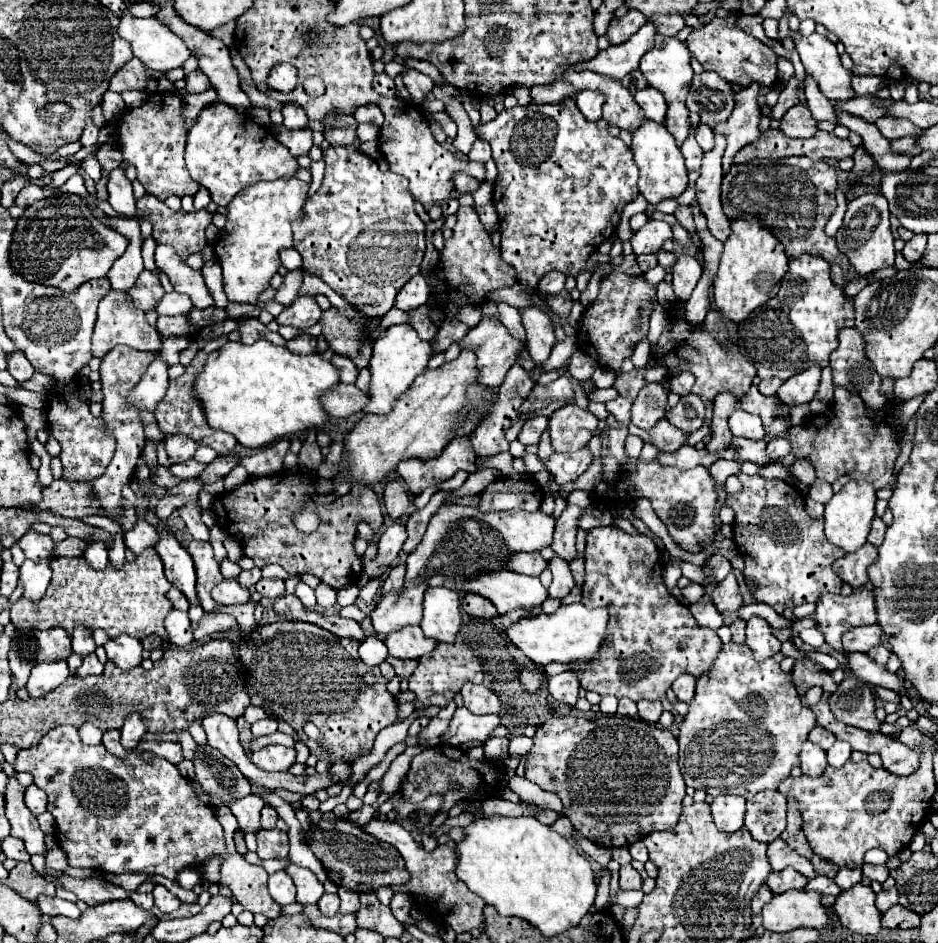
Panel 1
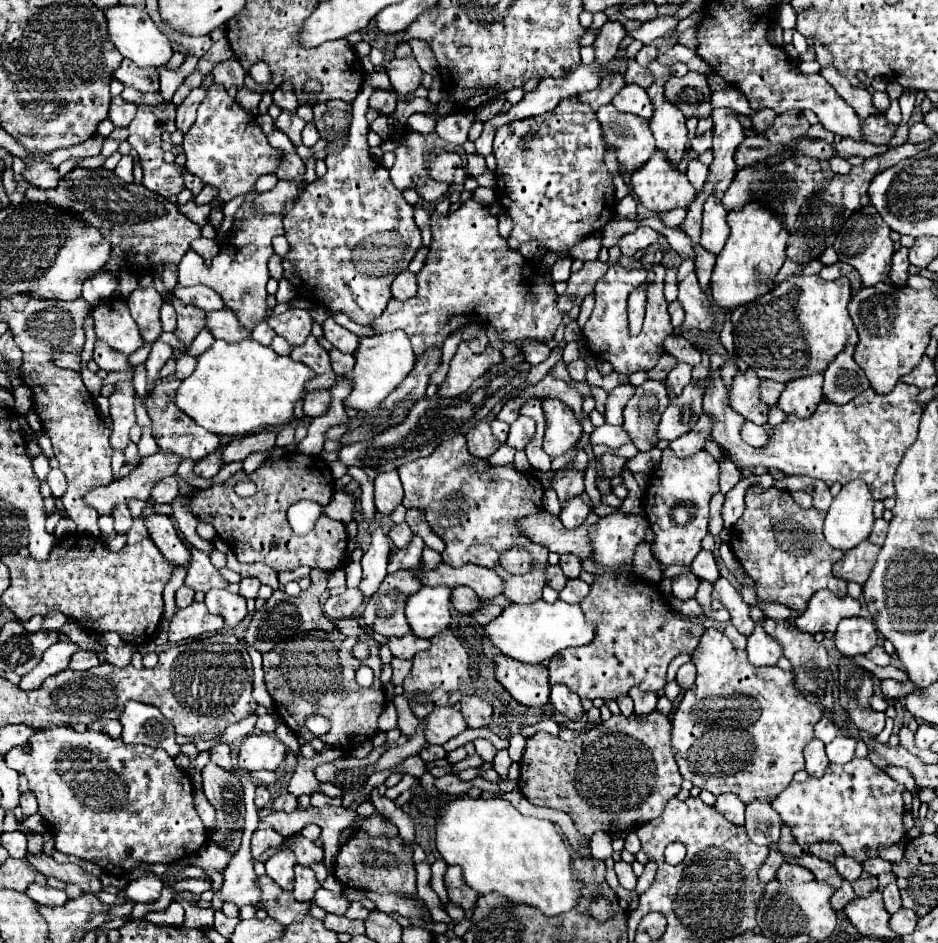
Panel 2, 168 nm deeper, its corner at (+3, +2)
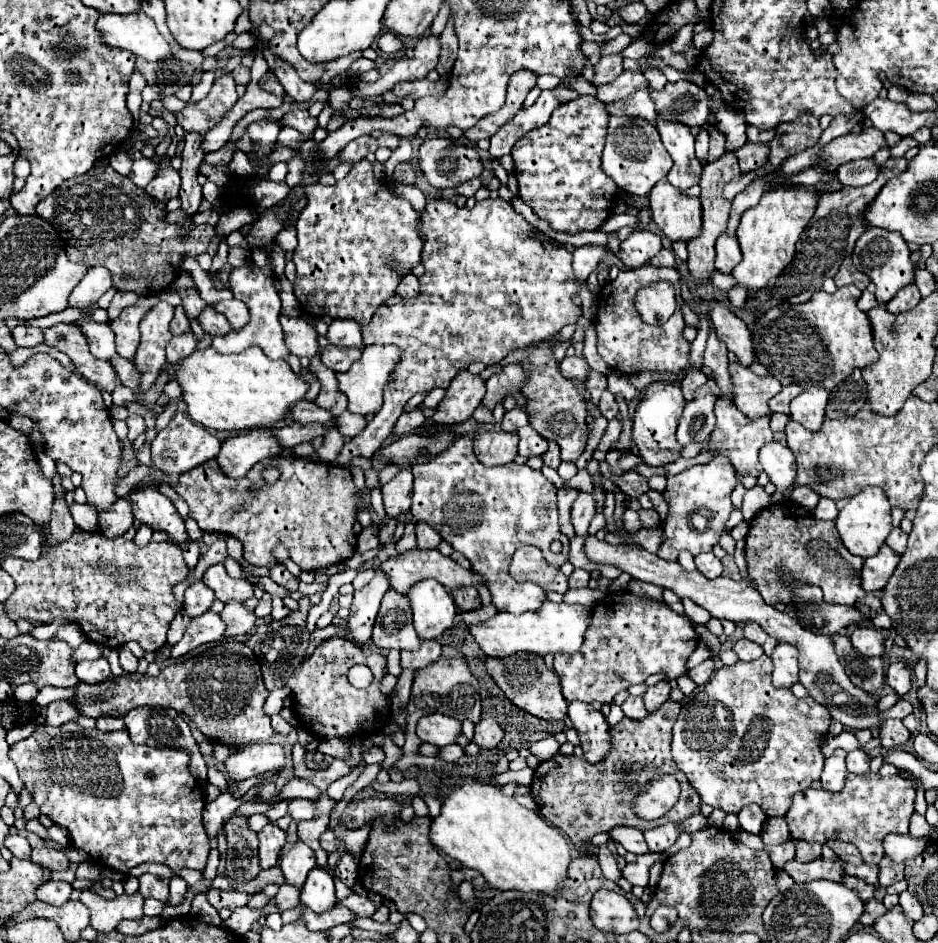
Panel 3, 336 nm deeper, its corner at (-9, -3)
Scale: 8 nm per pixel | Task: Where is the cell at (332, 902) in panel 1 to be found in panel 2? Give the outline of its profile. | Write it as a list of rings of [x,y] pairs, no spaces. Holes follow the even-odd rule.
[[[319,888],[317,892],[315,892],[315,898],[313,898],[313,902],[317,904],[317,906],[321,906],[325,912],[329,912],[329,914],[345,914],[345,910],[347,910],[347,906],[349,906],[349,902],[347,902],[347,898],[343,896],[343,894],[333,894],[333,892],[329,892],[329,890],[325,890],[325,888]]]

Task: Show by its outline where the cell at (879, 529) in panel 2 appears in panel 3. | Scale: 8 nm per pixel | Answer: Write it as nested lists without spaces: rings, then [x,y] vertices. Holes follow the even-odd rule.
[[[893,529],[887,537],[887,545],[895,551],[895,553],[903,553],[907,549],[907,533],[903,533],[901,529]]]

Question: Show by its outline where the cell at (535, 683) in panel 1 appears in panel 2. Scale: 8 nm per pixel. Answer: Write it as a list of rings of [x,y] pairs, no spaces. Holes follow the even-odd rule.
[[[497,656],[495,664],[497,680],[517,702],[525,706],[543,706],[549,702],[549,682],[545,666],[523,664],[509,656]]]

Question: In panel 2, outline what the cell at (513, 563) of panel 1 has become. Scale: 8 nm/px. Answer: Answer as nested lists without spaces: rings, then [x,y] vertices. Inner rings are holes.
[[[455,436],[433,454],[425,458],[417,458],[399,468],[399,476],[403,482],[405,508],[421,508],[433,532],[443,538],[445,552],[443,562],[449,566],[463,566],[463,564],[479,564],[485,568],[497,570],[497,574],[505,580],[505,592],[513,604],[531,604],[541,598],[541,590],[545,588],[545,578],[525,574],[525,576],[511,576],[505,574],[505,568],[499,564],[499,556],[509,550],[509,546],[517,544],[533,556],[539,564],[547,564],[547,554],[539,544],[531,544],[525,536],[513,534],[513,522],[527,514],[541,510],[541,498],[544,497],[544,487],[534,475],[523,474],[512,464],[486,468],[486,460],[469,454],[465,436]]]

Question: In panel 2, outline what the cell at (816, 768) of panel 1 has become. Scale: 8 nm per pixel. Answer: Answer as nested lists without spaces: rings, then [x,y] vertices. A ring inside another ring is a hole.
[[[813,738],[813,740],[805,746],[803,754],[805,754],[805,770],[809,772],[809,776],[815,776],[815,778],[823,776],[827,764],[829,764],[829,760],[827,760],[827,756],[825,756],[825,744],[823,744],[821,740]]]

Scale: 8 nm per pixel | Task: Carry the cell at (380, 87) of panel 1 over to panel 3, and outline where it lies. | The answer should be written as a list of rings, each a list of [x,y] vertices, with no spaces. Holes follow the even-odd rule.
[[[361,159],[349,175],[337,181],[333,187],[321,183],[307,187],[307,207],[297,219],[299,245],[293,251],[293,263],[297,265],[295,297],[307,315],[329,315],[333,319],[355,319],[359,325],[371,321],[377,307],[395,295],[397,283],[403,275],[421,263],[423,243],[417,233],[419,215],[409,201],[397,197],[383,179],[375,179],[373,167],[367,159]]]

